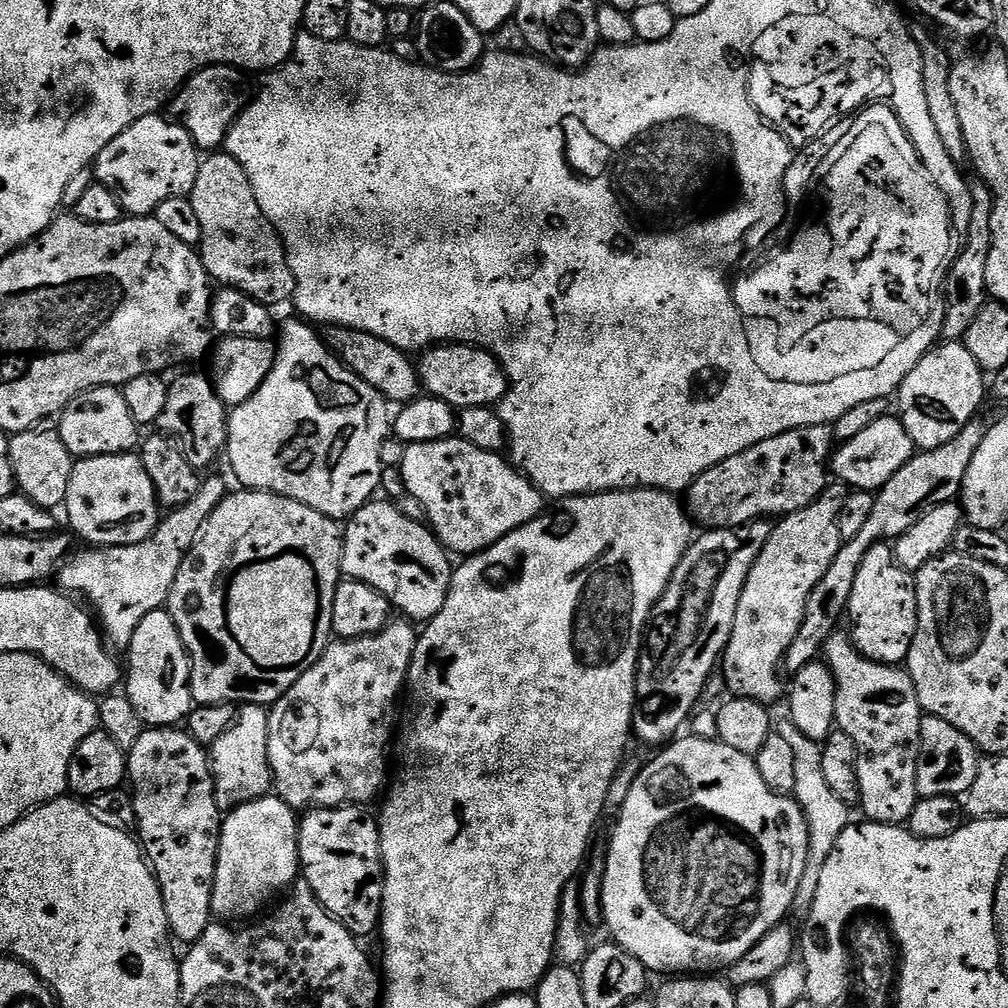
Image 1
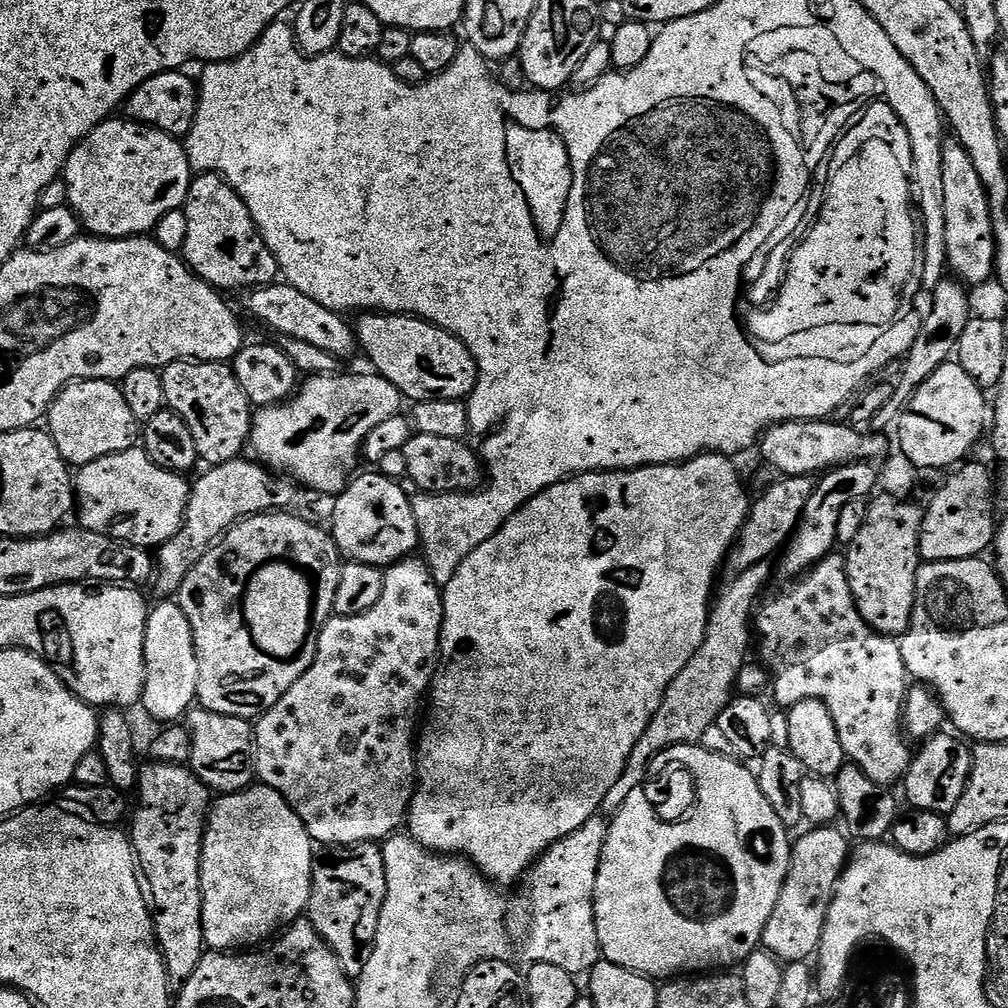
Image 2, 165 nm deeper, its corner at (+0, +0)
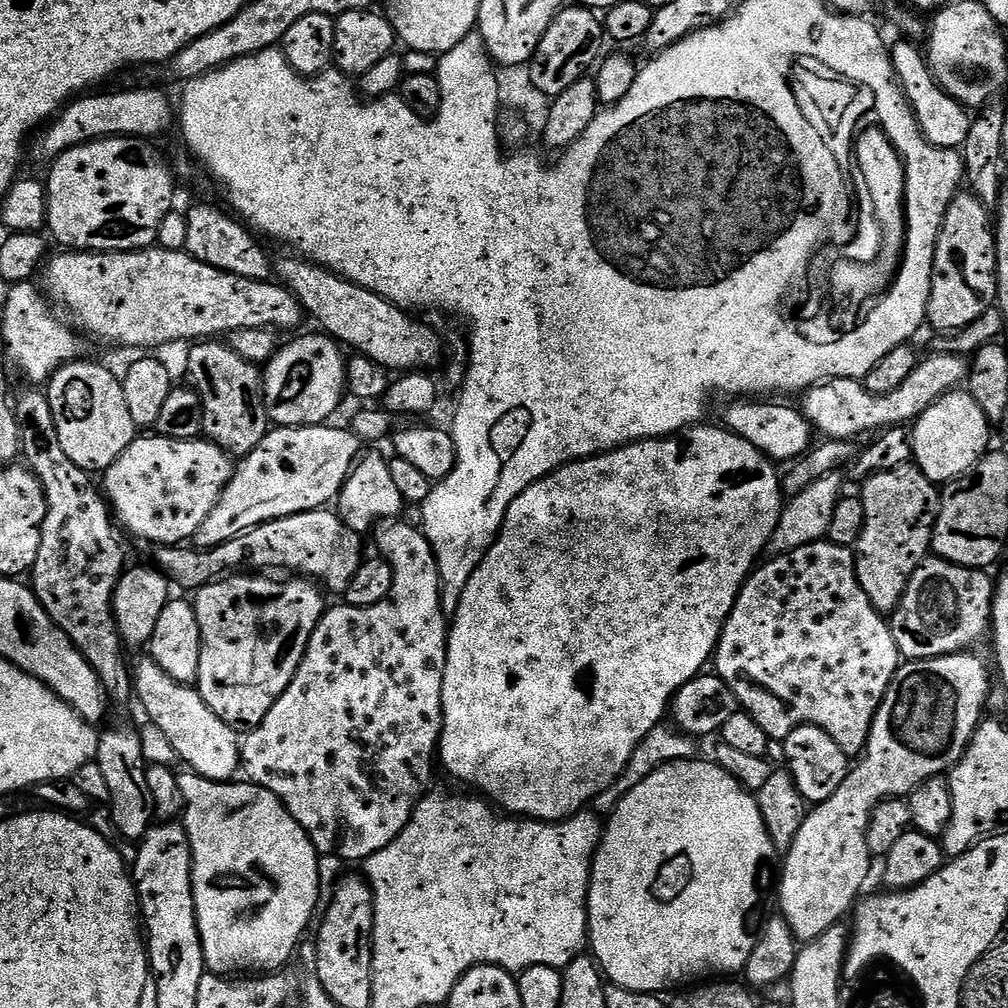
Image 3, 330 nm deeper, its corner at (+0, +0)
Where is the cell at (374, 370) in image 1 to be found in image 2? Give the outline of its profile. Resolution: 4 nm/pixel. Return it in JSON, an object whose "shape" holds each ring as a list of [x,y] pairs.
{"shape":[[[286,282],[268,284],[247,293],[248,308],[268,328],[273,328],[280,336],[298,338],[301,342],[310,342],[310,346],[318,346],[318,350],[326,350],[326,354],[334,354],[338,358],[357,355],[358,341],[355,327],[347,324],[345,317],[334,310],[326,310],[326,306],[314,302],[314,298],[306,298],[302,290],[290,286]]]}

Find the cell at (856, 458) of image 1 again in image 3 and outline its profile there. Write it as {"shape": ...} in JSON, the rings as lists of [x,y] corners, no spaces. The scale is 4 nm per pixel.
{"shape":[[[736,398],[724,408],[723,427],[733,432],[738,438],[750,442],[763,456],[773,462],[788,460],[795,462],[813,447],[814,429],[799,407],[791,408],[788,404],[771,404],[768,398]]]}

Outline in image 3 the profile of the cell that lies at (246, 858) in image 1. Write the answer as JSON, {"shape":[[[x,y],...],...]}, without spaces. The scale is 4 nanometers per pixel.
{"shape":[[[191,770],[181,771],[176,777],[180,787],[180,796],[184,799],[182,827],[188,833],[188,845],[192,847],[192,889],[194,890],[194,906],[196,921],[200,931],[200,941],[204,951],[204,963],[207,971],[212,974],[271,974],[285,967],[288,959],[297,955],[298,949],[305,939],[304,931],[316,912],[316,903],[320,900],[320,863],[312,839],[302,830],[302,826],[286,810],[286,806],[270,790],[251,782],[221,782],[207,780]]]}

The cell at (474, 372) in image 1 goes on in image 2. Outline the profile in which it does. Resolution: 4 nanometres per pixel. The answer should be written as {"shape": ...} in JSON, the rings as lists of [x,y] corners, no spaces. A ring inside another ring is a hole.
{"shape":[[[364,312],[355,321],[356,338],[361,353],[368,355],[375,371],[400,391],[405,401],[467,401],[480,382],[480,367],[463,342],[419,316],[383,312]],[[361,319],[361,320],[360,320]]]}

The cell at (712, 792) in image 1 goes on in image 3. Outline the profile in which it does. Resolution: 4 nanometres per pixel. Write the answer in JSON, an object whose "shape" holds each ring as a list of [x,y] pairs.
{"shape":[[[700,759],[675,760],[672,764],[662,764],[645,780],[638,782],[638,786],[634,786],[634,790],[630,790],[630,794],[626,794],[626,798],[622,798],[622,802],[618,802],[618,806],[607,817],[596,857],[592,859],[592,884],[588,887],[590,952],[605,977],[626,990],[664,994],[667,988],[679,989],[701,978],[711,977],[708,976],[711,972],[743,973],[756,945],[756,937],[760,935],[761,925],[766,919],[764,911],[771,900],[773,903],[774,893],[778,888],[778,849],[766,830],[766,822],[762,822],[762,810],[755,795],[743,788],[737,780],[730,778],[730,774],[726,774],[726,770],[719,768],[711,759]]]}

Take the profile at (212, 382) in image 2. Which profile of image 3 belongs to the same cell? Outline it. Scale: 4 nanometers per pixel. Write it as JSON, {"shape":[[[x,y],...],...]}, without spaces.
{"shape":[[[196,342],[188,352],[188,376],[191,387],[202,398],[203,435],[233,458],[249,456],[270,431],[264,405],[264,381],[257,365],[242,358],[224,342]]]}

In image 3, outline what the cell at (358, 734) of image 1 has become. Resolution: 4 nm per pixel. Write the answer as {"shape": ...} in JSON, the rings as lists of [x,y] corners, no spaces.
{"shape":[[[404,518],[382,520],[374,529],[376,536],[376,548],[381,557],[387,560],[392,568],[392,589],[390,594],[374,606],[365,608],[352,608],[350,605],[341,603],[340,608],[329,607],[324,617],[318,622],[310,642],[306,646],[306,654],[296,671],[296,677],[290,682],[290,686],[274,702],[270,714],[262,718],[257,728],[247,733],[242,740],[242,772],[251,783],[270,790],[284,803],[286,810],[306,830],[308,837],[312,839],[317,853],[321,857],[341,856],[344,860],[357,860],[363,862],[370,854],[382,850],[382,846],[390,846],[394,838],[410,822],[412,812],[418,806],[418,802],[430,791],[428,783],[432,780],[432,760],[437,759],[438,745],[440,743],[440,731],[444,715],[442,714],[442,682],[446,670],[446,658],[448,657],[448,630],[449,621],[442,610],[440,601],[440,575],[438,574],[438,562],[434,558],[434,550],[430,542],[425,538],[423,531],[415,523],[407,524]]]}

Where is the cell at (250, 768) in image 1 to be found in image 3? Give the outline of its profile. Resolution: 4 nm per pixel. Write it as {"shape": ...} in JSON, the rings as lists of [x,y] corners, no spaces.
{"shape":[[[144,658],[134,668],[134,696],[144,707],[152,724],[164,735],[164,740],[185,760],[187,767],[207,780],[228,782],[242,768],[242,736],[226,726],[200,696],[195,687],[179,684],[150,658]]]}

